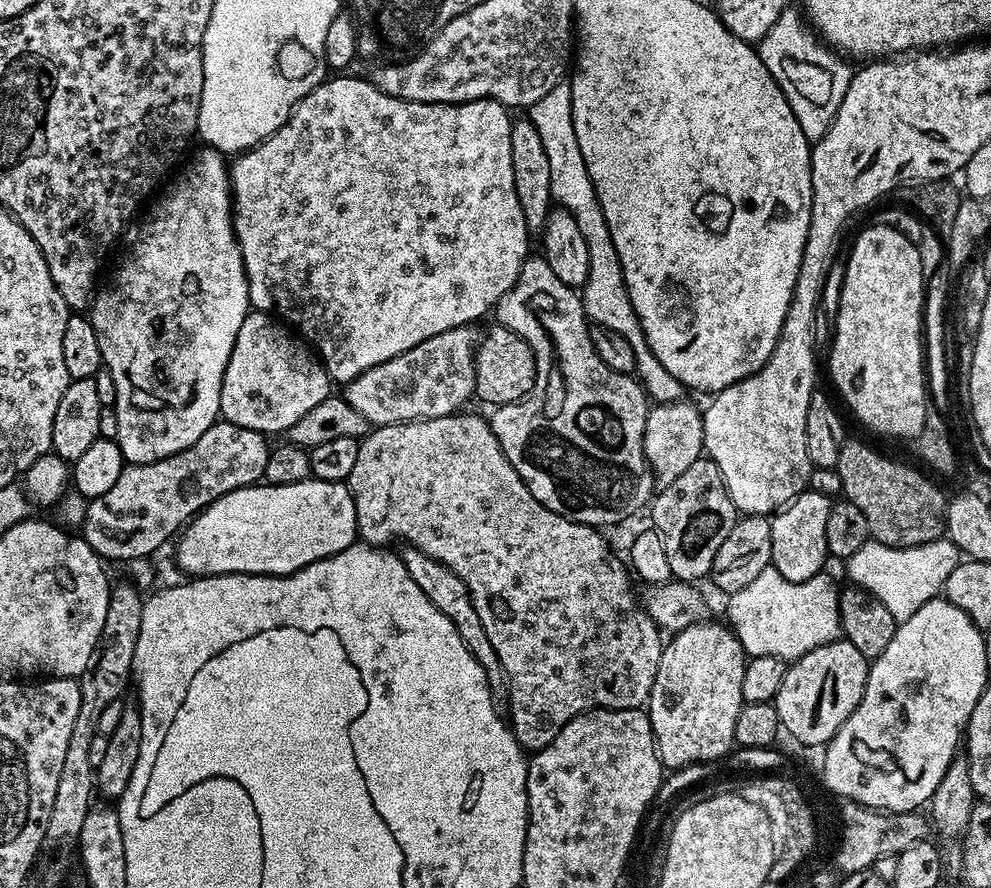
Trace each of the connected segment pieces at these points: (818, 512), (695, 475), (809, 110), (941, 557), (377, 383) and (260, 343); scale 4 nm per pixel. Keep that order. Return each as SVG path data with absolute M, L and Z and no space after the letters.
M805 490L771 517L771 567L776 568L782 578L790 582L806 582L825 571L824 563L829 563L830 560L826 546L826 517L830 514L833 503L831 496Z
M707 458L696 460L670 486L660 488L651 501L652 520L666 546L673 577L680 582L700 582L709 575L722 542L734 530L738 513L724 485L722 470Z
M789 6L784 9L783 14L770 26L770 34L762 38L758 45L758 51L766 70L778 82L782 94L786 94L786 102L790 102L790 110L794 110L794 118L798 118L798 126L802 126L802 134L810 142L821 140L830 130L834 118L838 114L838 106L842 106L842 98L846 98L846 86L850 86L853 69L848 68L849 61L838 52L833 52L827 44L823 43L819 36L812 31L806 23L805 17L795 7Z
M869 538L866 546L858 550L858 554L846 561L846 568L852 579L849 581L878 598L878 602L882 602L882 606L886 606L886 610L890 610L890 614L894 614L899 622L910 618L910 614L914 614L914 610L918 610L926 602L937 599L943 593L946 578L950 578L950 574L954 574L961 563L960 547L947 538L909 548L891 548Z
M475 327L451 328L442 334L434 334L426 342L418 342L410 350L390 358L390 362L382 362L378 366L370 366L358 378L354 378L349 384L343 385L342 395L362 418L366 418L369 425L382 424L408 424L411 420L429 420L430 418L442 418L461 411L460 408L469 399L473 399L476 391L476 346L478 332Z
M252 310L242 322L242 330L238 330L238 338L234 338L234 350L226 362L220 395L220 416L232 424L246 426L250 430L265 434L284 434L290 426L294 426L294 422L298 422L298 418L302 418L302 414L308 413L313 406L318 406L318 402L330 395L328 387L328 371L315 351L277 317Z

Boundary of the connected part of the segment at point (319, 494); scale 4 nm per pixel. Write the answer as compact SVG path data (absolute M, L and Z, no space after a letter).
M309 478L302 482L293 482L290 486L274 486L273 484L251 484L249 488L239 488L230 494L226 494L222 498L218 498L214 502L210 502L206 507L196 513L187 524L184 525L179 533L176 544L176 564L187 575L192 578L202 576L225 576L231 572L238 574L254 574L255 576L288 576L291 572L302 570L306 566L310 566L314 562L318 562L322 558L330 558L334 554L338 554L342 550L346 550L346 546L357 543L358 533L356 530L356 511L354 510L354 498L350 494L347 483L330 482L329 480L317 480Z

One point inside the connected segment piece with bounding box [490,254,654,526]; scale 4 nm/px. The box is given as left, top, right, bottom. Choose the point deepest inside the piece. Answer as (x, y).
(578, 443)

